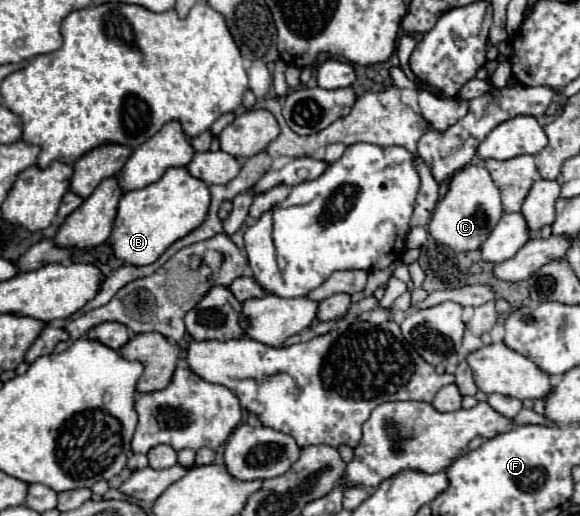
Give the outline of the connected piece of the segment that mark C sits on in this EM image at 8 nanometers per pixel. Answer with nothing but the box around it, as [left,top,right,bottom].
[429,164,503,252]

